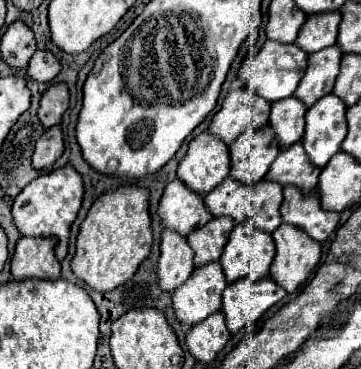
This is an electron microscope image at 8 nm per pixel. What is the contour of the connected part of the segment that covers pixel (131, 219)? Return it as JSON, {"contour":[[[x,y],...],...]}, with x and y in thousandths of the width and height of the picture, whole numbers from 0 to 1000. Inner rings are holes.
{"contour":[[[352,499],[313,520],[280,526],[247,564],[213,640],[213,683],[197,710],[202,743],[274,791],[302,791],[352,764],[385,715],[413,694],[424,667],[418,575],[413,575],[413,515]]]}

